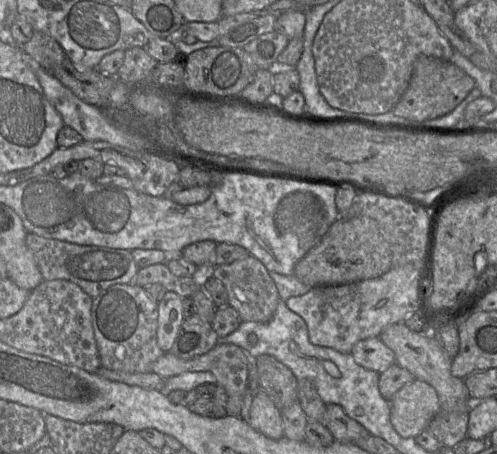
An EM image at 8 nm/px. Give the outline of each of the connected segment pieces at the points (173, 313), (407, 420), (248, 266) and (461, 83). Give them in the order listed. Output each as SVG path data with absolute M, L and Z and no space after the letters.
M167 291L158 302L157 344L164 353L172 348L184 320L182 297Z
M414 379L391 399L391 422L404 438L416 438L440 411L440 399L430 384Z
M250 254L230 264L215 266L213 275L225 286L228 305L239 313L242 322L266 323L273 318L281 298L269 271L259 259Z
M420 55L414 62L408 87L392 111L412 123L432 120L451 112L475 87L475 80L451 61Z

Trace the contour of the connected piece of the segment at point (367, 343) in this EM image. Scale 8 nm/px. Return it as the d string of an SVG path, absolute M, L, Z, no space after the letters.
M379 337L360 340L353 347L351 354L357 364L378 373L396 363L395 353Z

